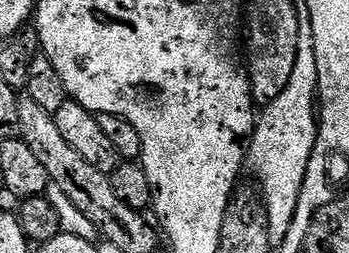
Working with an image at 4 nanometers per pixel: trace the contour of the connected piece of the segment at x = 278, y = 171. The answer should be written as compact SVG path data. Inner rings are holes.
M302 16L298 19L298 43L296 44L296 68L288 88L272 100L272 104L261 107L256 118L254 133L248 143L249 153L254 158L254 170L258 173L260 193L266 199L270 217L270 233L284 236L300 200L304 176L308 172L310 157L318 139L318 69L316 68L316 48L312 36L312 20Z

